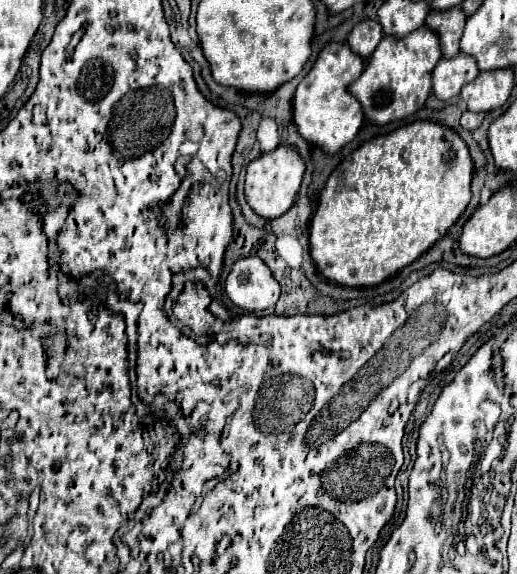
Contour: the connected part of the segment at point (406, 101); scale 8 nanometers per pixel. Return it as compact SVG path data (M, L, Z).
M426 26L410 32L402 40L396 40L396 36L384 36L362 76L356 80L356 84L352 84L352 94L360 100L364 116L374 124L384 126L420 110L432 90L432 70L440 58L440 40Z

